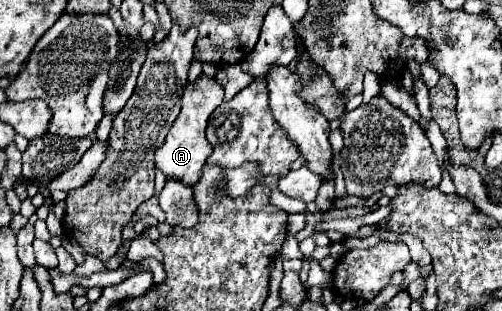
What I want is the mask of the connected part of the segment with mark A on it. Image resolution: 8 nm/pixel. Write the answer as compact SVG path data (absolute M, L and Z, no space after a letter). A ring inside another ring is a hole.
M200 74L198 80L188 82L184 88L184 98L182 98L182 110L178 118L174 120L166 142L156 150L156 166L166 174L166 178L178 178L186 186L194 186L200 176L202 176L202 166L206 158L210 156L212 144L206 140L206 124L210 114L224 102L224 88L206 74Z

